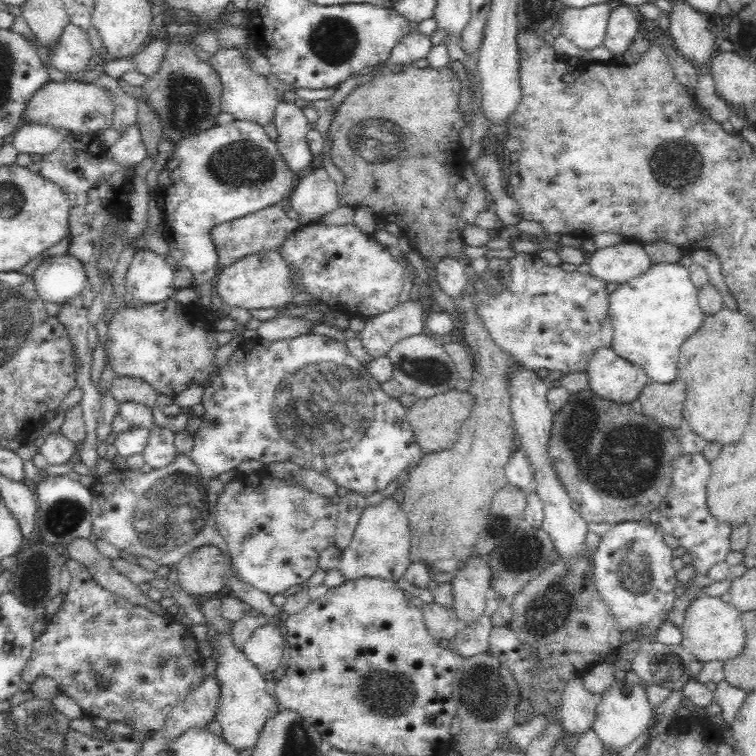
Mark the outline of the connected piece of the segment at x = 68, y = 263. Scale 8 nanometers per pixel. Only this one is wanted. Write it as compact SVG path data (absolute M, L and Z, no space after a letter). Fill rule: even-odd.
M69 254L42 259L31 274L36 294L44 302L64 304L86 288L83 264Z

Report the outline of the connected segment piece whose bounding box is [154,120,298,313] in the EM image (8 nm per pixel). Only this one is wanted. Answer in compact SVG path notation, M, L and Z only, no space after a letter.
M234 120L230 124L196 132L196 135L184 136L174 143L173 148L172 156L157 175L158 184L154 191L163 214L170 256L192 273L188 288L197 294L198 307L210 313L212 280L217 276L219 264L216 245L212 240L212 228L290 197L298 182L298 175L290 170L290 165L280 153L278 143L266 134L264 128L246 120Z

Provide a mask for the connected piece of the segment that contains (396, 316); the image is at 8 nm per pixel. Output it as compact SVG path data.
M420 299L398 303L392 310L369 317L358 325L360 341L370 358L385 355L388 349L402 338L422 333L424 304Z

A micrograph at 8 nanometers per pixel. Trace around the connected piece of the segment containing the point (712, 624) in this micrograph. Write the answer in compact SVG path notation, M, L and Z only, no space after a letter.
M699 596L690 602L685 613L685 622L681 626L683 639L681 645L693 658L704 662L726 662L740 656L746 644L746 633L741 612L732 603L726 603L720 597Z

